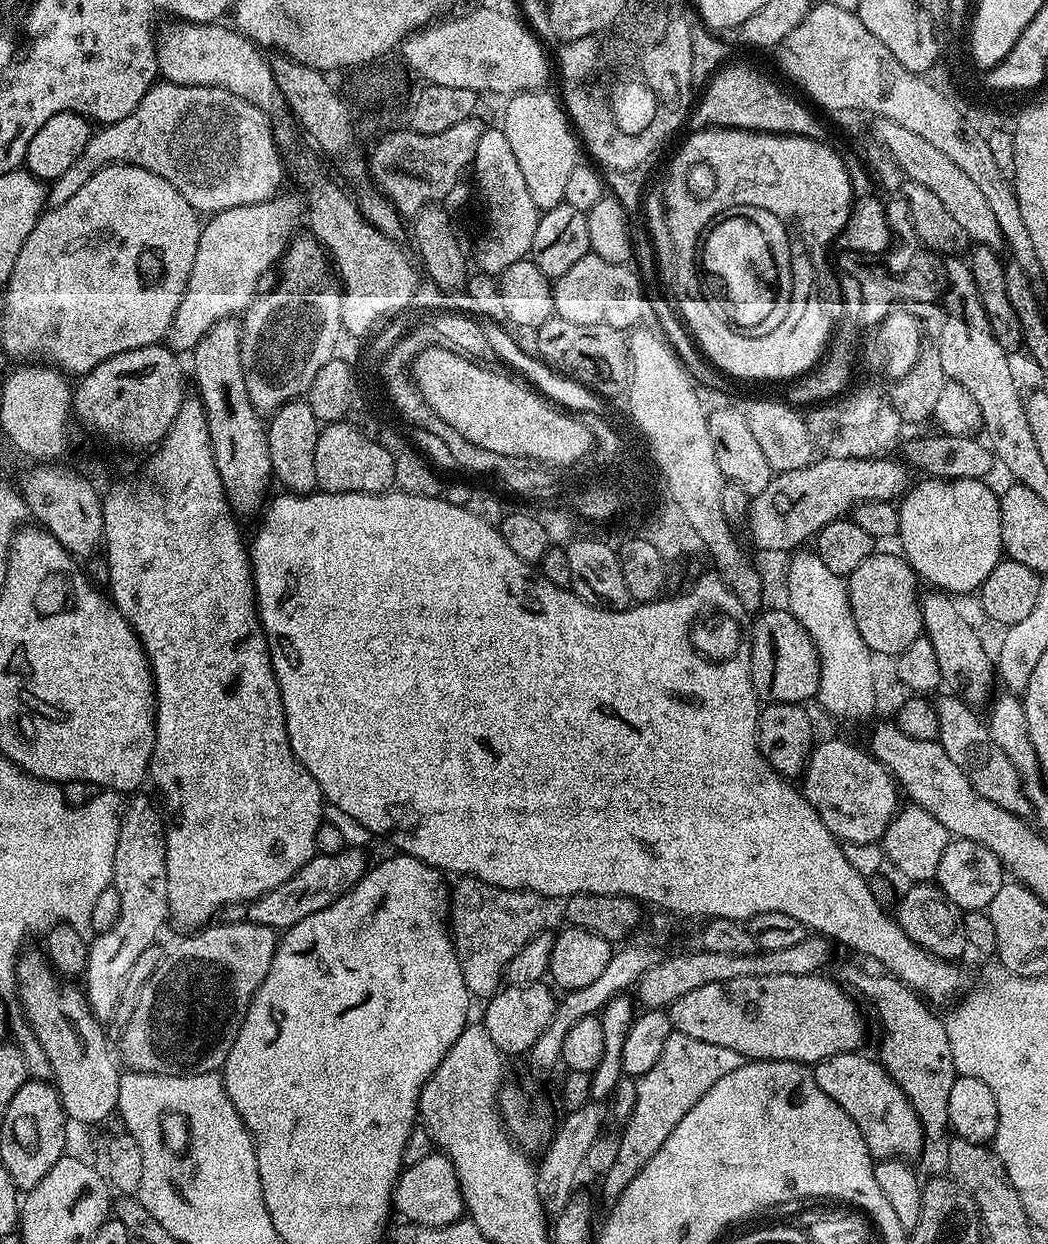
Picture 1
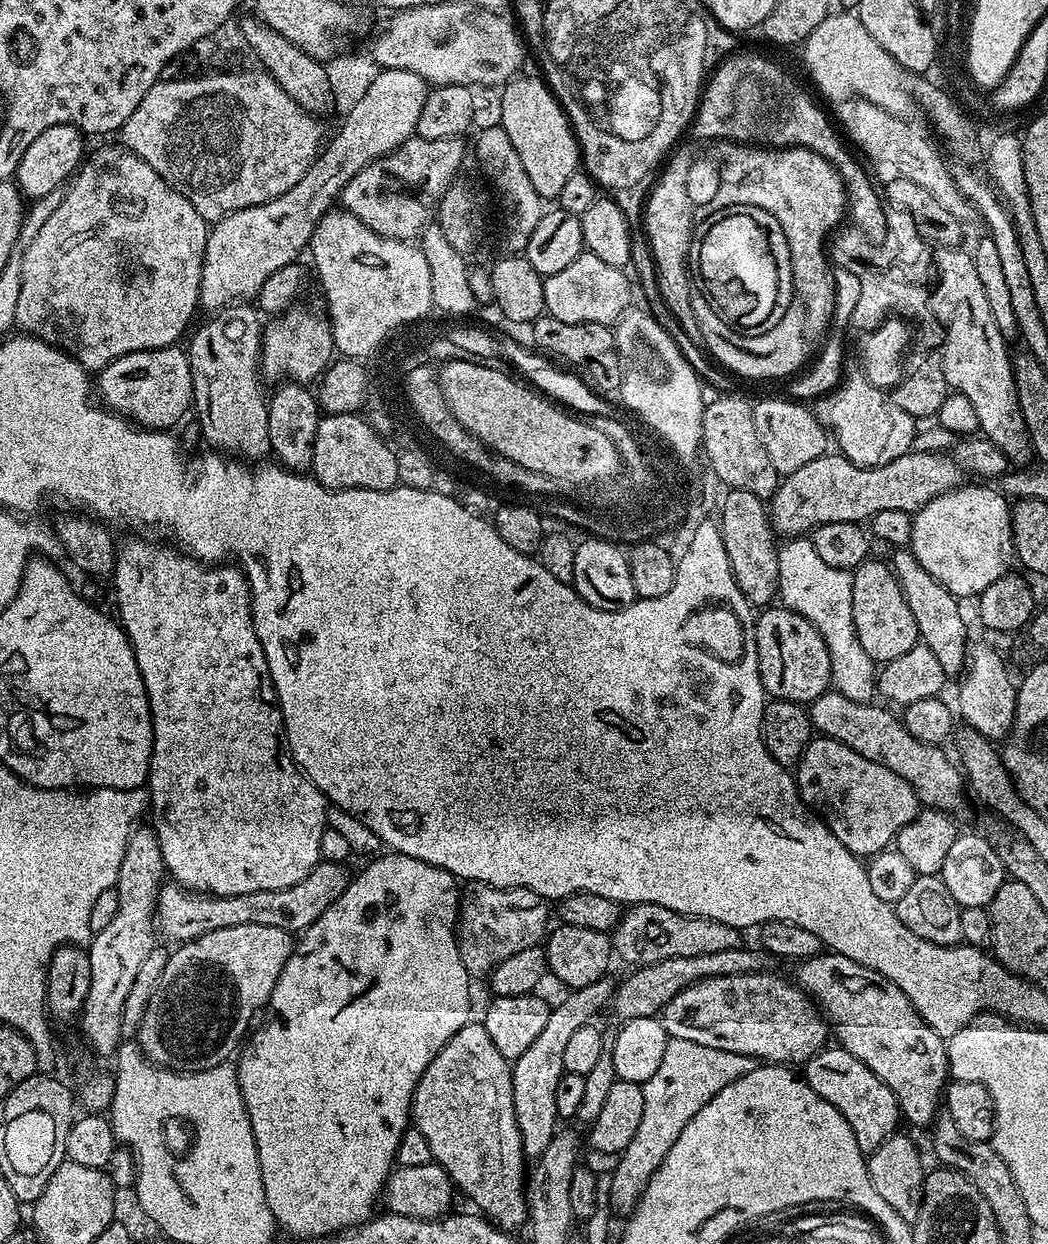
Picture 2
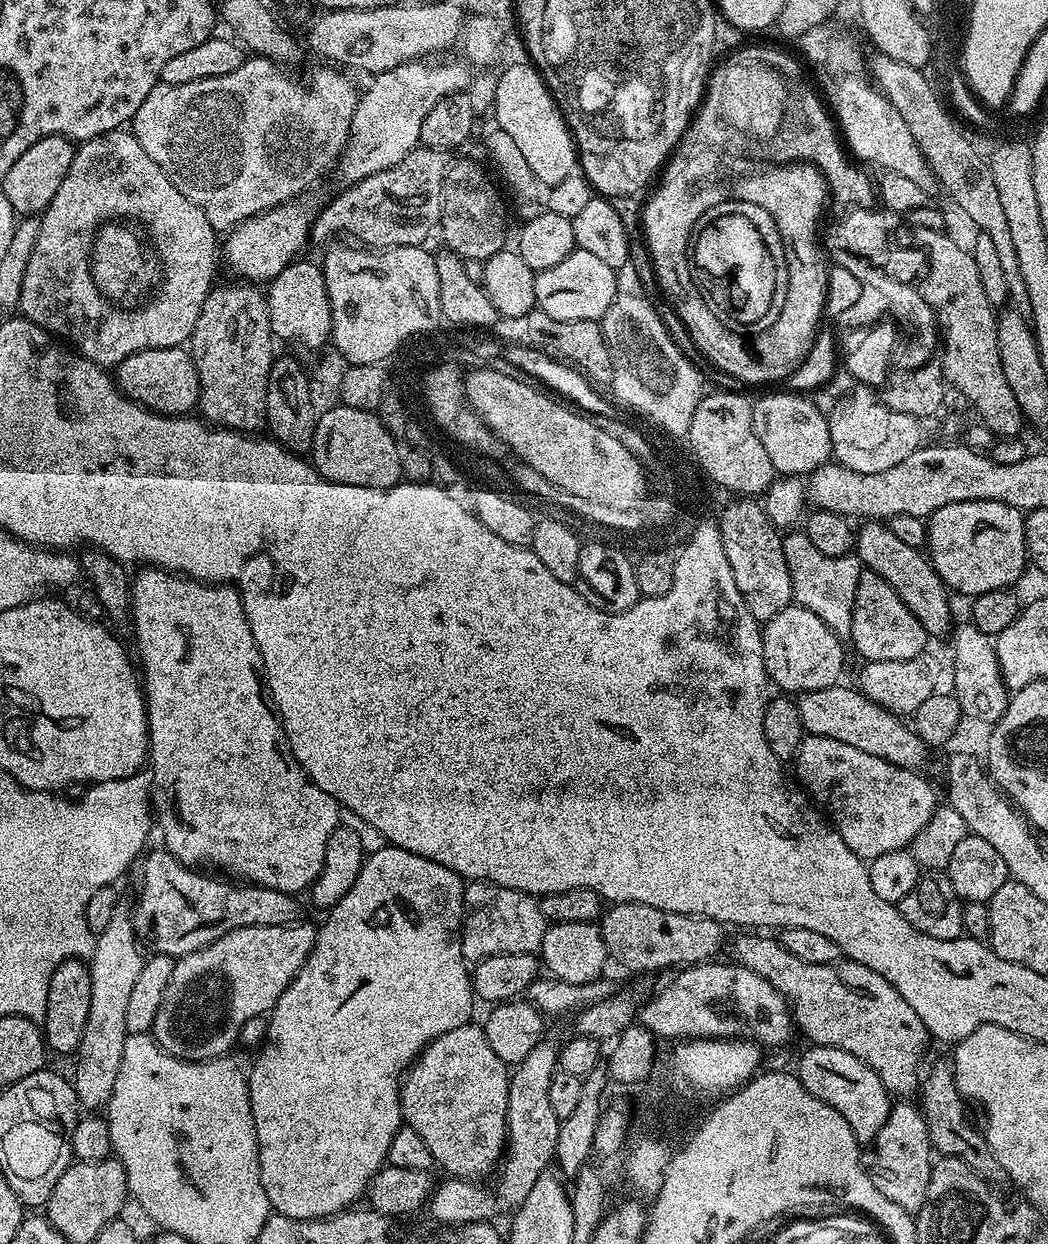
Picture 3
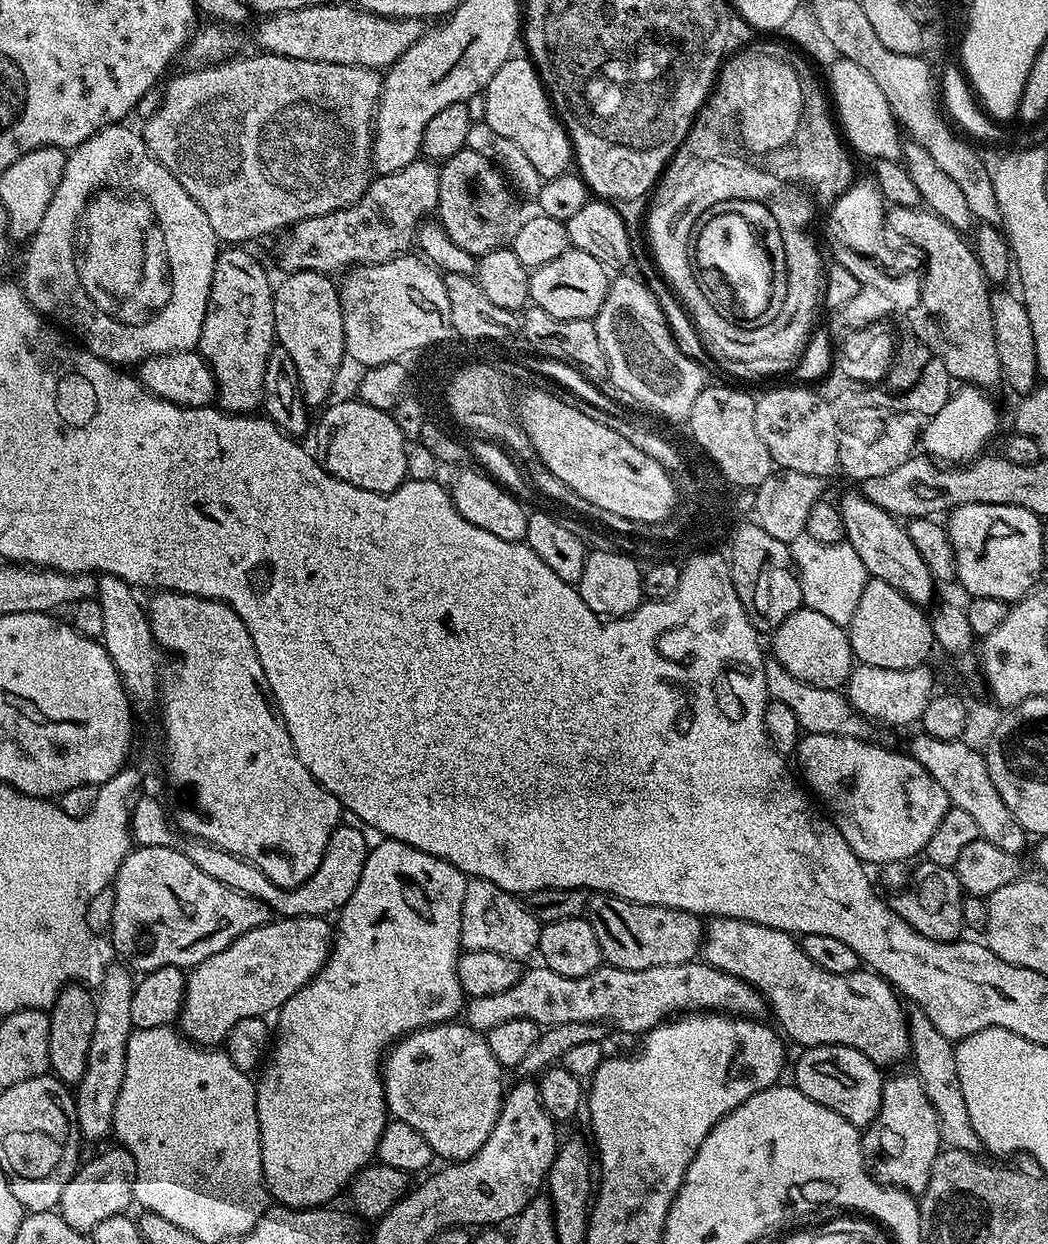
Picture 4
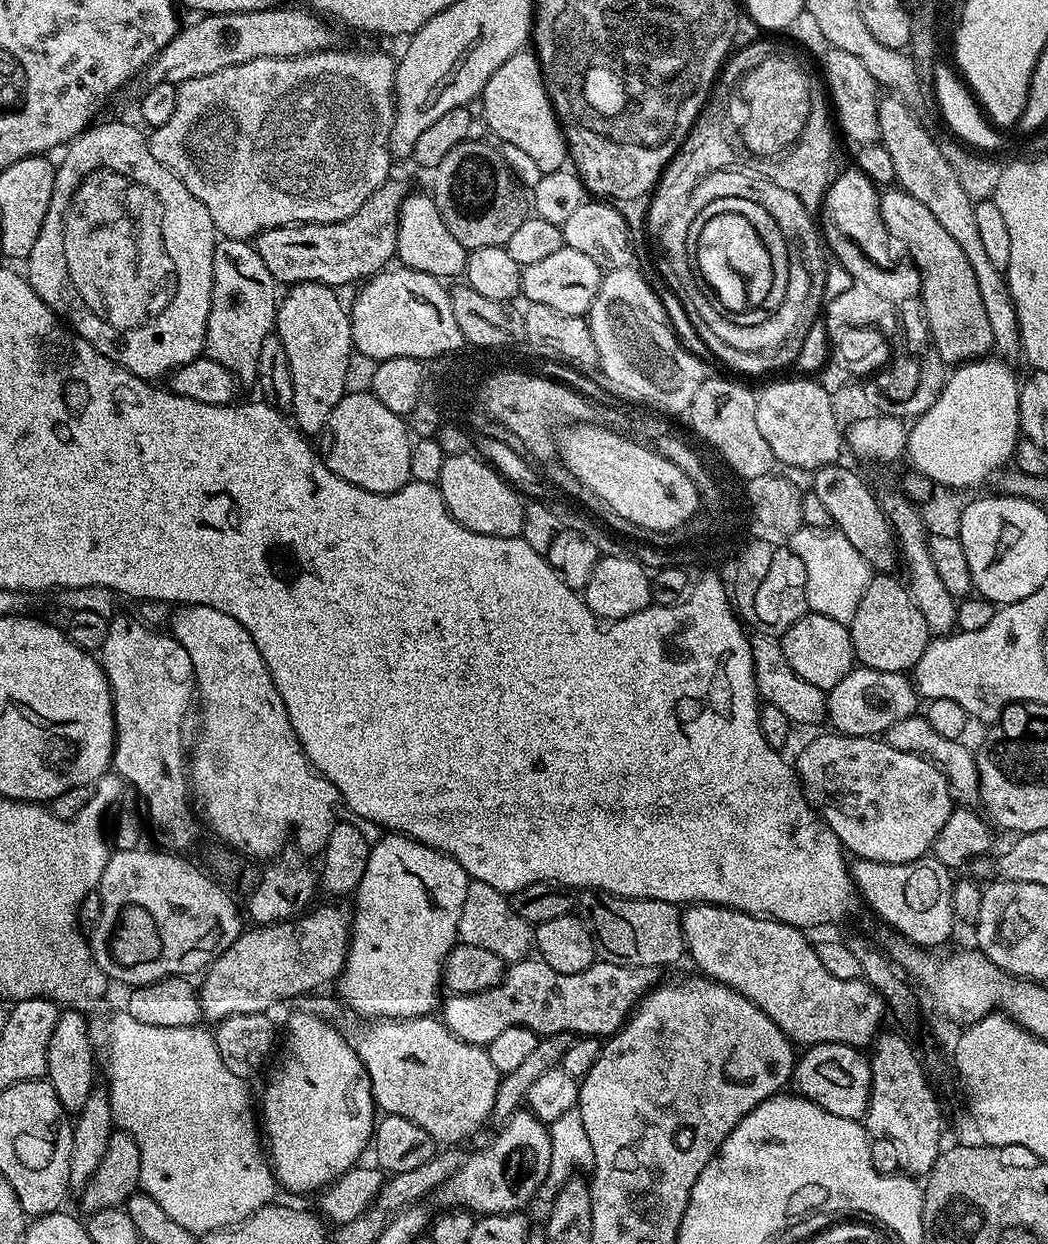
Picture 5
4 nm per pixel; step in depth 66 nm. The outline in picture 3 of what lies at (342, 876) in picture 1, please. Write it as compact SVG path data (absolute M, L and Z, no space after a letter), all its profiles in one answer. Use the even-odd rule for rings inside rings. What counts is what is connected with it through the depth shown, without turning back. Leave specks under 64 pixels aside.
M166 850L149 851L143 857L144 865L140 868L140 897L136 900L134 923L136 935L145 945L152 947L157 956L179 958L194 950L202 950L206 945L214 943L218 938L230 934L230 930L238 930L246 926L286 926L295 924L301 919L300 904L290 892L279 892L259 886L240 886L231 888L220 880L211 880L203 876L203 871L195 870L181 860L176 860Z

